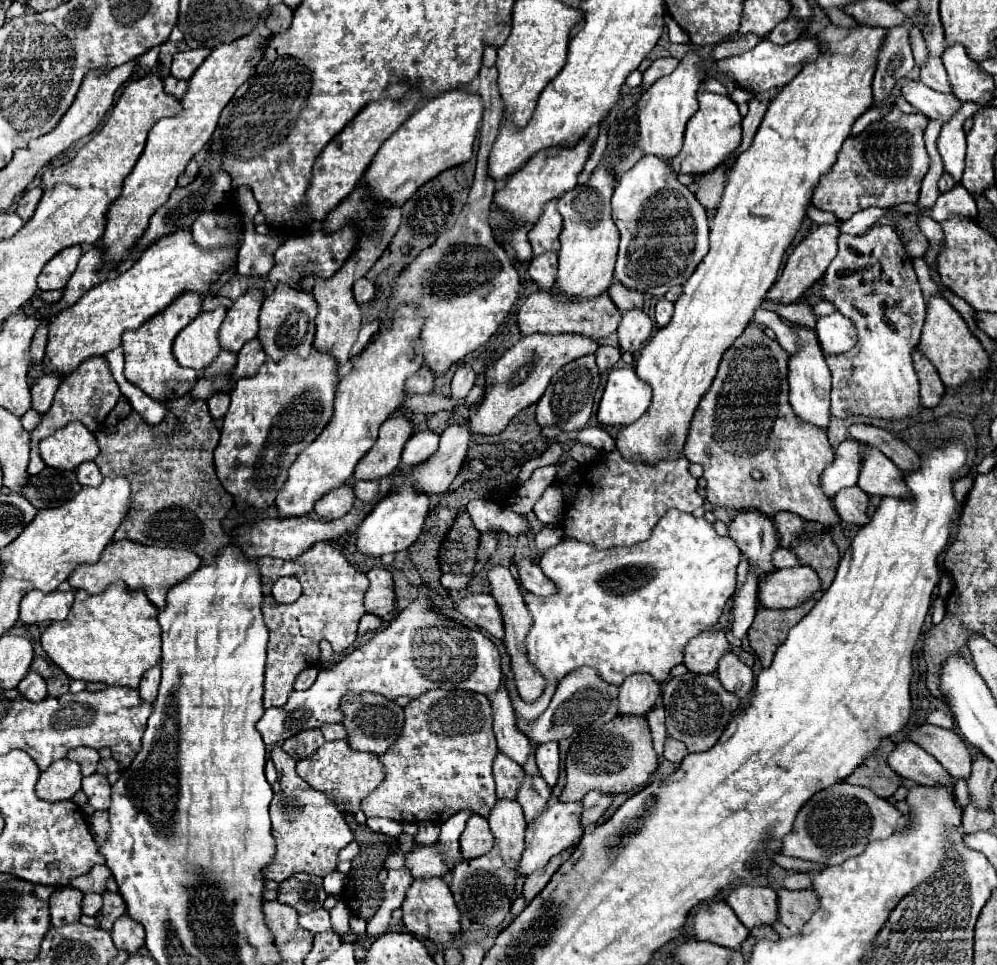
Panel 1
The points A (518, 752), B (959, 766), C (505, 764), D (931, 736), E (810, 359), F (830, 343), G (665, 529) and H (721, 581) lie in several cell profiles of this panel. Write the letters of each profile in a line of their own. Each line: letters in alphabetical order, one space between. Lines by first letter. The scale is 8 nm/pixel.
A
B D
C
E
F
G H

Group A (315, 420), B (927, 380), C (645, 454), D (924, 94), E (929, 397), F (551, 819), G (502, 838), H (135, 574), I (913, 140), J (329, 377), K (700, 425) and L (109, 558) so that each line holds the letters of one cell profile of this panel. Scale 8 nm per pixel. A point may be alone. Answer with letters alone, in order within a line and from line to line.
A J
B E
C
D
F
G
H L
I
K

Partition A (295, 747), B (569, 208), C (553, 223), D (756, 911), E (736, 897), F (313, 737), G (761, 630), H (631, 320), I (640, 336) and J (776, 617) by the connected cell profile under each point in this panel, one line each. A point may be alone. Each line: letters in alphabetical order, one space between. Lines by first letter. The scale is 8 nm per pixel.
A F
B
C
D E
G J
H I

